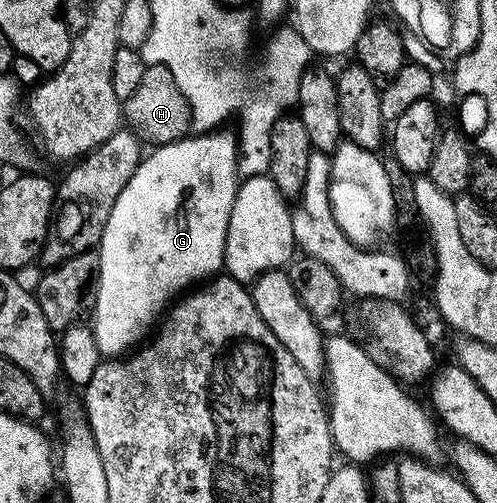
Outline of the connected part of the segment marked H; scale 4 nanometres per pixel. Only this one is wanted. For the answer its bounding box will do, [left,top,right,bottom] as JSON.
[122,66,191,148]

